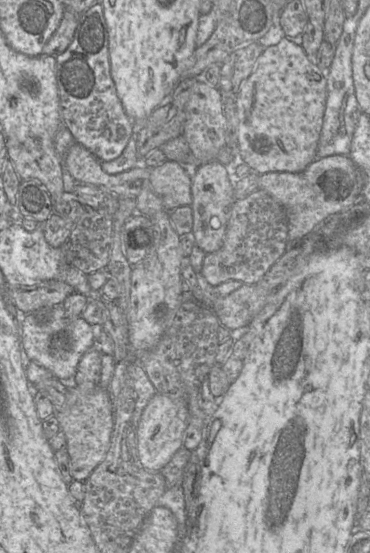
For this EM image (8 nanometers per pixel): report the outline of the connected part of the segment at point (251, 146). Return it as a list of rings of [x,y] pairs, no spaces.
[[[284,37],[277,44],[264,47],[262,53],[255,63],[253,71],[251,72],[249,77],[242,83],[236,94],[239,160],[245,162],[252,171],[258,174],[266,174],[269,172],[298,173],[303,171],[309,164],[311,164],[316,159],[316,149],[322,128],[327,95],[327,76],[328,69],[324,69],[322,71],[316,65],[315,56],[309,57],[305,53],[304,49],[300,45],[300,38]]]

